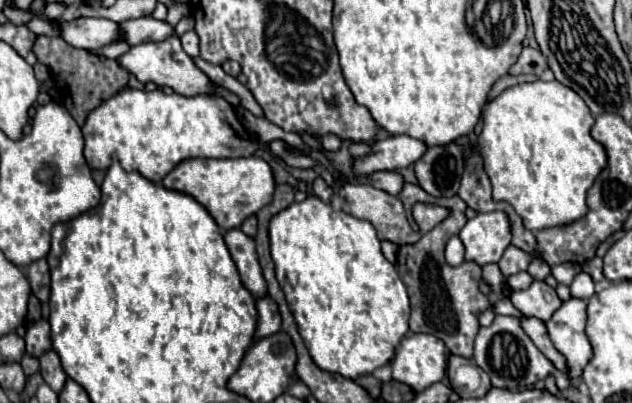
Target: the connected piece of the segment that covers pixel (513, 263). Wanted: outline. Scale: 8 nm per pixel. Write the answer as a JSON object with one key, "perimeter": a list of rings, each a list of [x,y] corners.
{"perimeter":[[[512,244],[504,252],[504,256],[500,258],[498,266],[502,270],[505,277],[509,277],[520,271],[526,271],[532,259],[525,259],[525,252],[513,246]]]}

